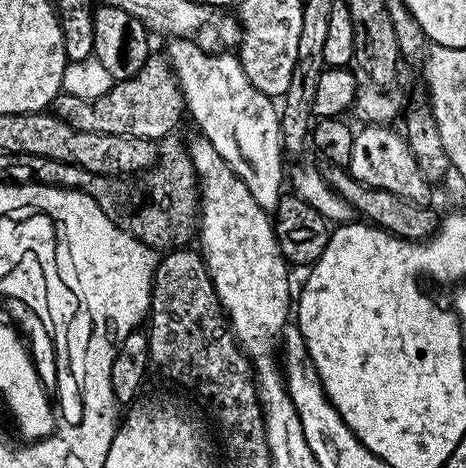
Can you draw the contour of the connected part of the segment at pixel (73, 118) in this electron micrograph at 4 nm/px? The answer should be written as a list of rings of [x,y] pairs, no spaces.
[[[151,54],[137,74],[127,80],[114,81],[111,89],[101,94],[101,98],[77,98],[63,92],[52,102],[50,111],[70,128],[91,134],[121,134],[158,142],[176,131],[179,119],[185,116],[185,105],[179,79],[171,69],[170,60],[163,54]]]

